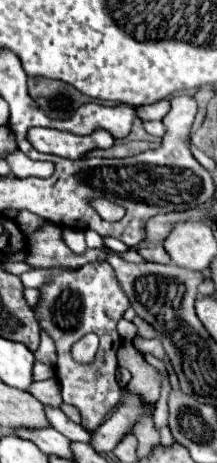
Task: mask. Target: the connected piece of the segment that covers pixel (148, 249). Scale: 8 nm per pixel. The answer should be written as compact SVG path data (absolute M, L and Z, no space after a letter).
M156 244L156 246L140 246L138 248L138 254L148 260L148 262L158 262L158 264L170 264L170 258L168 258L168 252Z

